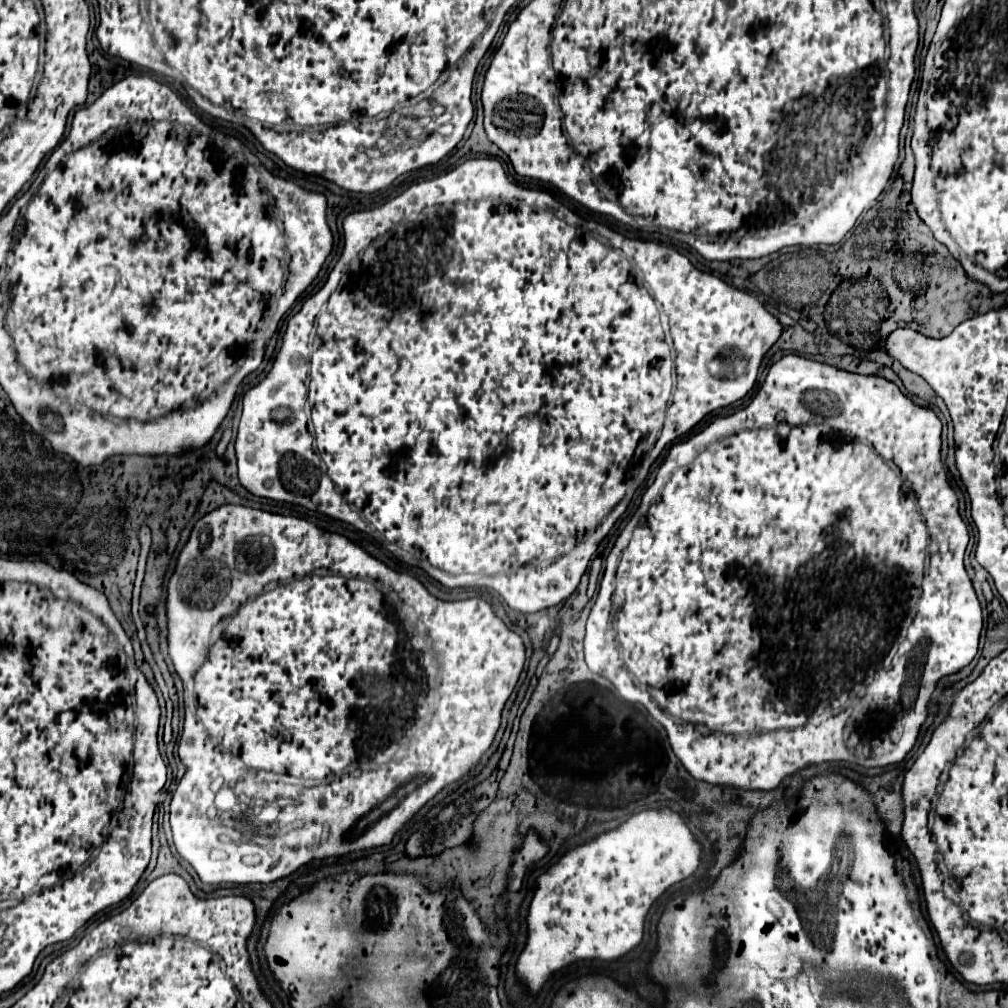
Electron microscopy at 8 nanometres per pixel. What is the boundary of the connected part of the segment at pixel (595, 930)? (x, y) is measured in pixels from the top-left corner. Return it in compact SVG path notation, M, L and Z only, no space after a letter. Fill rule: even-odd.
M670 809L636 813L618 829L568 851L540 877L528 911L528 943L518 959L518 977L536 991L554 971L578 959L612 961L622 957L642 942L644 915L652 903L670 885L692 875L698 861L698 841L682 817ZM574 913L588 917L576 923Z

